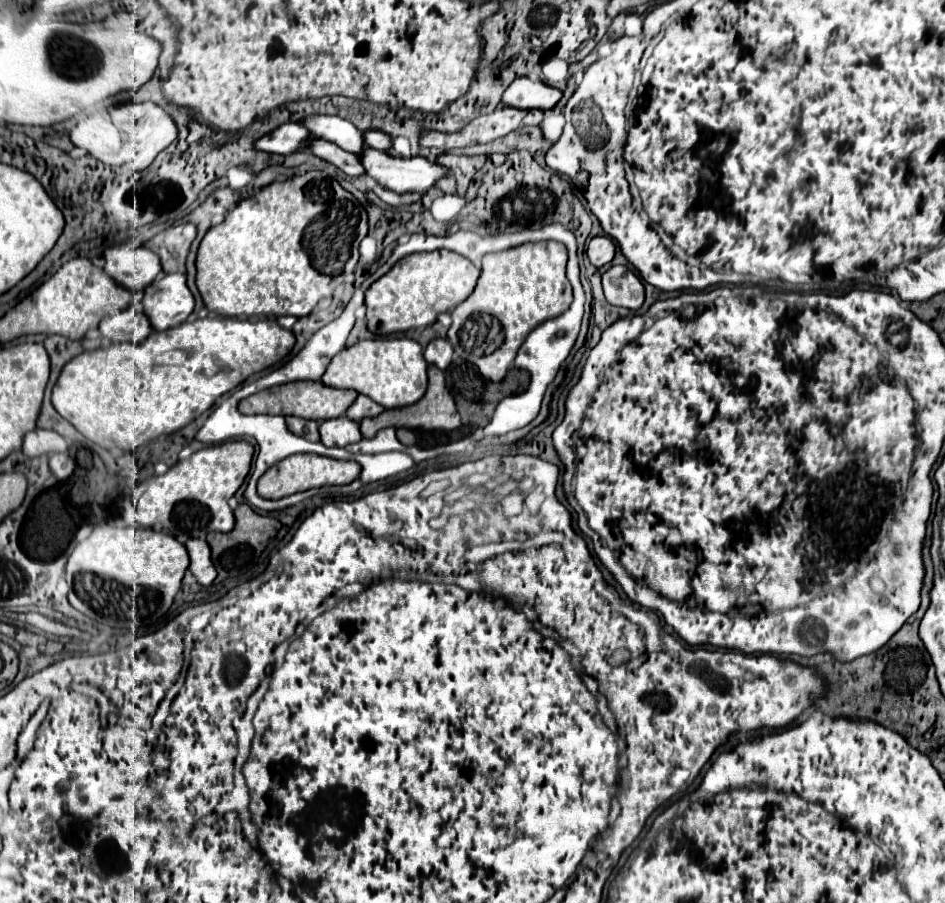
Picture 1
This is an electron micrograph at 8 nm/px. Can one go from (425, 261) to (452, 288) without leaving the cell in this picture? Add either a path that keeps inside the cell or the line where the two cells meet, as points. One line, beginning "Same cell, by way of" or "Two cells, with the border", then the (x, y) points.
Same cell, by way of (434, 261), (453, 285)

